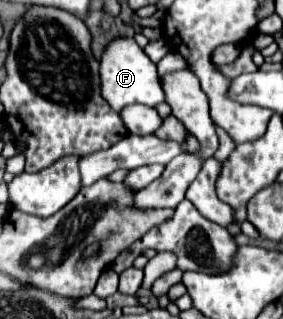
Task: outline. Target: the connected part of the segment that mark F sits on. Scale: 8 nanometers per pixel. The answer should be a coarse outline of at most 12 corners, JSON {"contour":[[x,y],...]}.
{"contour":[[116,38],[100,60],[102,96],[116,112],[166,100],[156,64]]}

